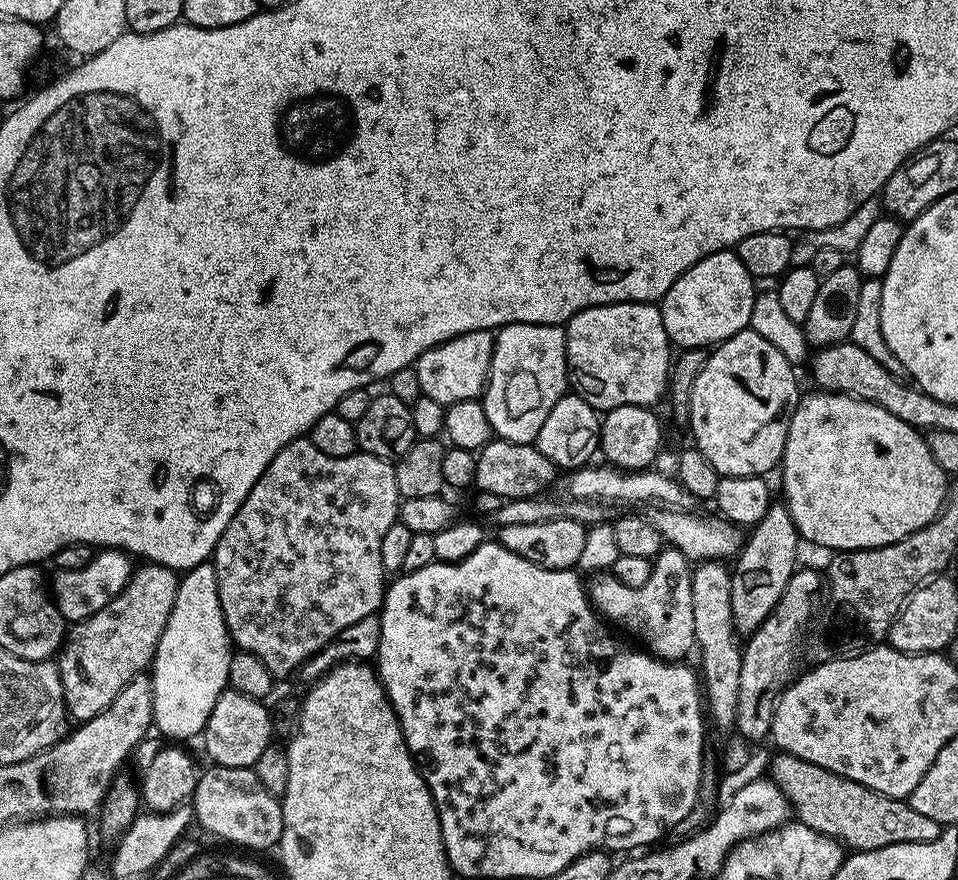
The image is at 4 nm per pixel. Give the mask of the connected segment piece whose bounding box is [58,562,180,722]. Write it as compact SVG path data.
M144 562L133 571L128 585L123 588L102 610L90 614L90 618L77 620L67 629L63 645L58 653L58 667L62 686L64 687L64 707L68 709L73 721L83 722L104 712L114 698L133 678L152 663L156 655L158 638L162 638L162 630L166 630L166 622L170 618L170 610L174 610L174 598L178 594L180 576L173 568L161 564Z

